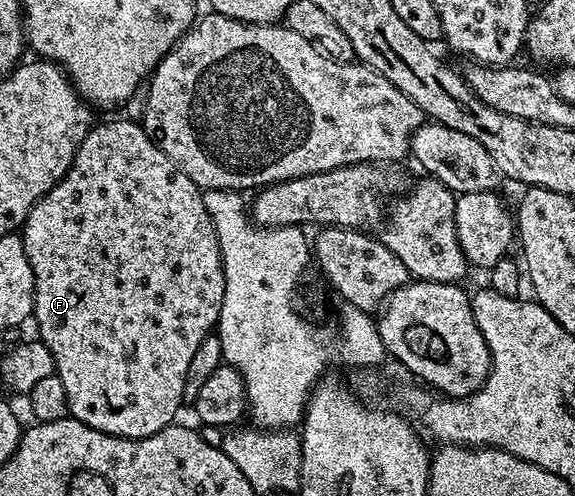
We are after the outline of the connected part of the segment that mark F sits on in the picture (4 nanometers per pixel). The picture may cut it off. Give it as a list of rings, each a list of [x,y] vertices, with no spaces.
[[[137,121],[102,122],[99,126],[98,123],[91,125],[89,132],[84,136],[84,140],[78,145],[78,151],[74,153],[74,159],[68,168],[68,172],[32,207],[28,212],[25,222],[20,227],[24,252],[28,252],[28,264],[32,264],[32,276],[34,277],[34,312],[32,322],[38,325],[37,337],[46,345],[48,352],[52,352],[54,372],[58,375],[60,384],[64,384],[64,392],[68,392],[69,417],[88,424],[88,428],[96,428],[100,432],[111,434],[112,436],[120,436],[121,438],[143,438],[144,436],[152,436],[156,432],[160,432],[165,426],[171,425],[177,419],[174,417],[177,416],[178,409],[183,409],[184,403],[182,397],[184,396],[184,380],[188,372],[188,364],[192,364],[192,356],[196,356],[196,348],[200,348],[202,341],[218,325],[220,308],[224,300],[224,284],[226,283],[224,280],[224,268],[222,267],[222,253],[220,252],[218,237],[216,236],[216,228],[208,216],[208,208],[204,208],[202,195],[203,191],[196,183],[188,180],[188,176],[184,176],[184,172],[180,172],[180,168],[176,164],[172,164],[172,160],[168,160],[166,153],[146,135],[146,131],[142,129]]]

